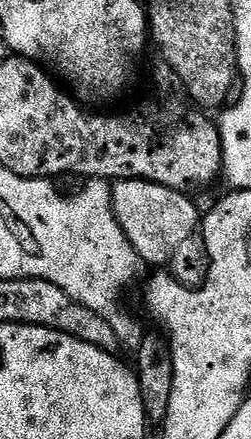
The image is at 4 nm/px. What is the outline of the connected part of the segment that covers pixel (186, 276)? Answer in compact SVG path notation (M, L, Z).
M122 178L112 183L113 211L119 220L119 226L129 240L142 263L149 262L153 268L165 268L170 262L171 273L183 286L200 287L209 273L209 258L205 255L205 242L199 233L203 221L202 211L197 211L197 206L192 202L188 193L172 190L163 184L148 182L142 178Z

